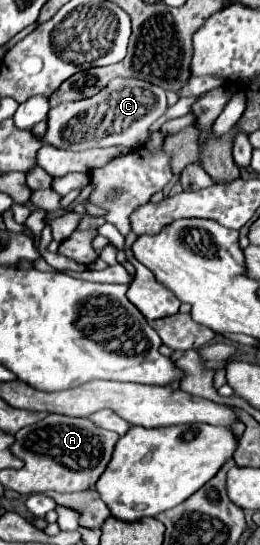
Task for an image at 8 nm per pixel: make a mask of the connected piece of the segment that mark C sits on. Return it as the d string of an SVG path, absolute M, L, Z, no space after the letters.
M114 77L100 93L50 109L44 141L68 151L84 151L110 145L138 147L148 139L148 127L158 117L162 117L166 109L166 93L162 87L142 79Z

